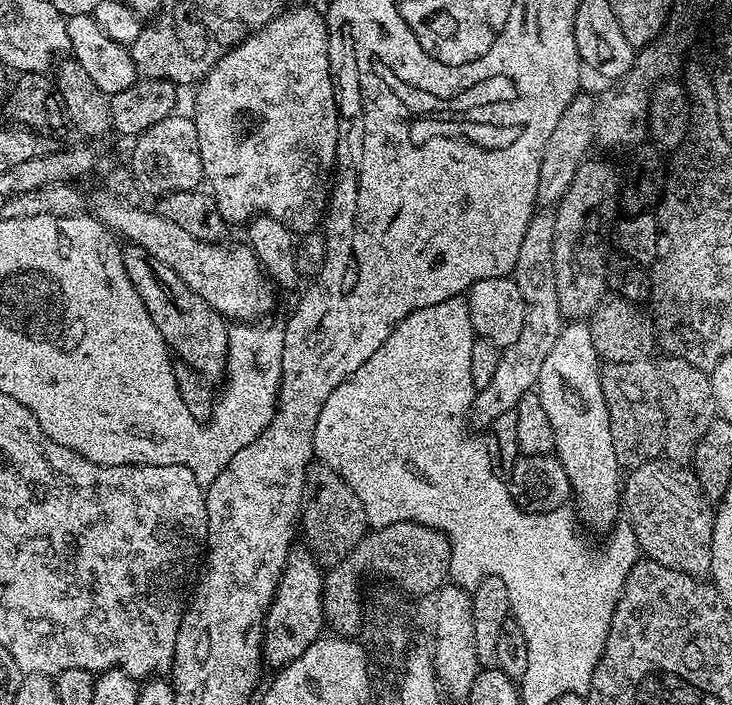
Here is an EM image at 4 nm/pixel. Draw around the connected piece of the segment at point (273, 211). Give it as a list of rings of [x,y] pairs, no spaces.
[[[290,8],[261,23],[257,27],[260,29],[253,36],[246,37],[237,48],[232,48],[229,52],[227,49],[221,55],[220,61],[201,79],[204,81],[196,92],[194,119],[200,143],[199,171],[204,172],[209,186],[212,187],[210,192],[222,218],[228,221],[229,225],[236,226],[263,214],[282,222],[293,233],[303,234],[313,231],[319,225],[316,223],[325,219],[326,209],[330,204],[328,179],[332,176],[332,167],[336,164],[336,147],[340,144],[340,108],[336,105],[336,88],[332,85],[332,60],[328,57],[328,24],[312,8]]]

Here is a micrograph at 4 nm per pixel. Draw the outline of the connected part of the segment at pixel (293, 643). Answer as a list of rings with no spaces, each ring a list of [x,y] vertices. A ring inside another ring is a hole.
[[[293,550],[272,604],[264,613],[264,656],[279,670],[292,660],[297,660],[312,643],[320,639],[326,628],[324,619],[324,578],[321,565],[311,551]]]

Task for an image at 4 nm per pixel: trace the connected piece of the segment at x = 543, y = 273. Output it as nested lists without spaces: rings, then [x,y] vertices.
[[[533,215],[522,238],[522,250],[518,250],[518,262],[514,269],[518,290],[522,290],[522,302],[526,306],[526,322],[522,322],[522,334],[514,346],[503,349],[498,370],[490,386],[479,389],[472,400],[470,420],[473,425],[490,426],[498,417],[515,409],[522,394],[537,387],[546,354],[554,350],[560,329],[566,321],[558,310],[558,290],[554,286],[554,226],[552,216]]]

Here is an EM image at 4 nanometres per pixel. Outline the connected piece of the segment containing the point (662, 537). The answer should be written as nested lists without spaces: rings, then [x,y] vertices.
[[[657,458],[642,466],[631,469],[622,484],[622,508],[626,513],[627,523],[632,526],[637,549],[647,559],[654,560],[662,566],[682,570],[697,578],[704,578],[712,570],[712,522],[713,505],[704,497],[700,483],[691,471],[680,473],[671,463]]]

